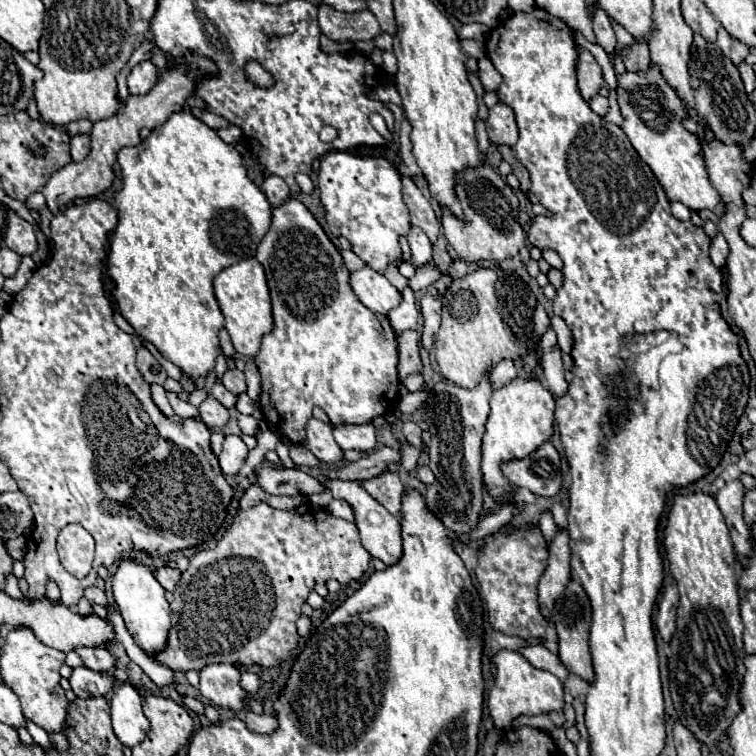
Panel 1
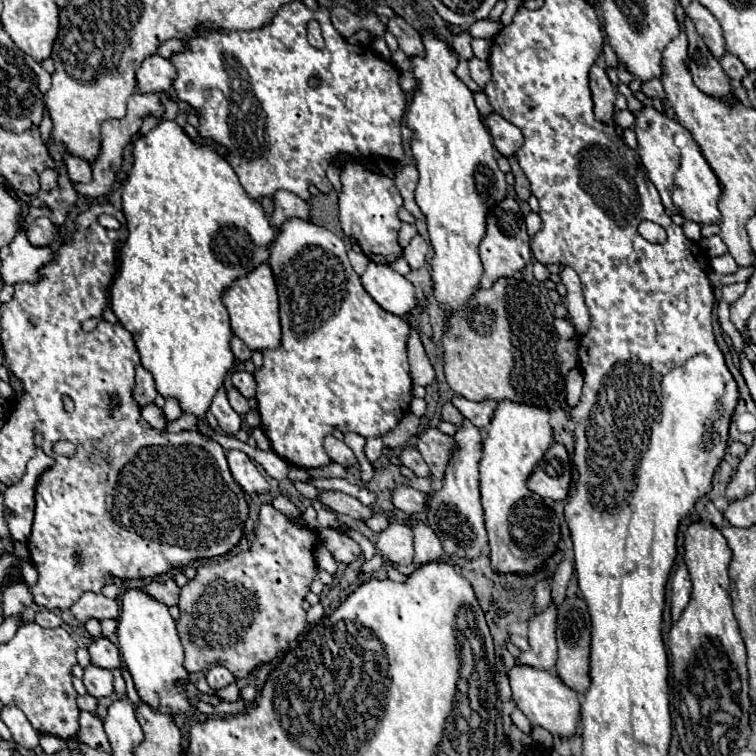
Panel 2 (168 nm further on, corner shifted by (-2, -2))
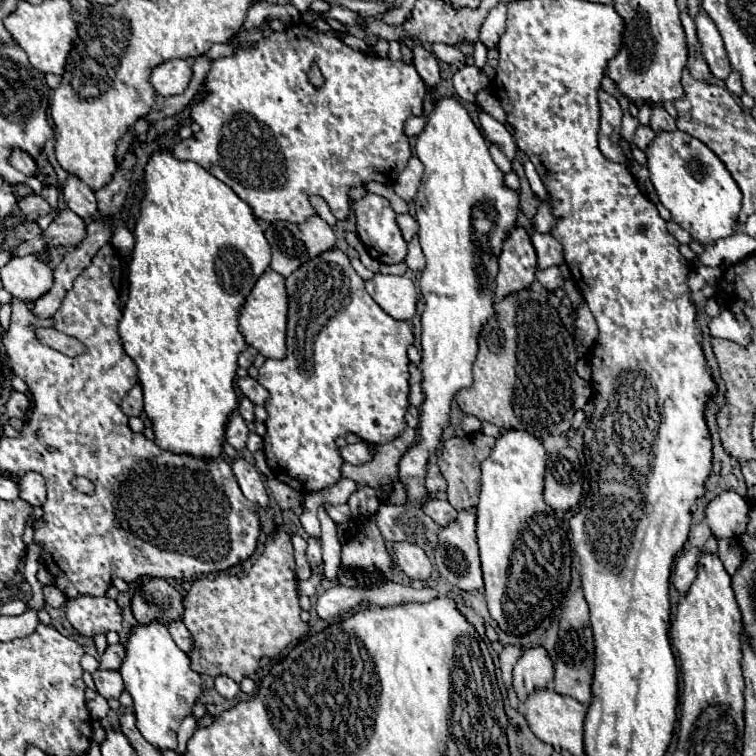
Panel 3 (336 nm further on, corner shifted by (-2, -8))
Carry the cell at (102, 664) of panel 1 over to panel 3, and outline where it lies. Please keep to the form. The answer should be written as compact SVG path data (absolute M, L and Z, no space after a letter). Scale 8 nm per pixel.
M125 643L119 645L109 645L107 651L101 655L101 667L103 669L119 669L119 665L123 663L123 653L125 653Z

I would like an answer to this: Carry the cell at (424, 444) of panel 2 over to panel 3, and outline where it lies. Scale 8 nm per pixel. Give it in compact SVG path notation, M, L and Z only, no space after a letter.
M483 433L479 435L465 435L465 437L451 437L449 441L443 443L441 453L437 455L437 465L443 473L443 477L447 479L447 495L449 495L449 503L457 509L457 511L467 511L473 509L479 501L479 479L481 479L481 461L487 459L487 453L491 453L491 449L495 447L495 439L487 437Z

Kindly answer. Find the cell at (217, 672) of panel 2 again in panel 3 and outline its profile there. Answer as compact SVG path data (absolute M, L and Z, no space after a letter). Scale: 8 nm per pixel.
M215 677L215 689L217 689L217 693L219 695L223 695L225 699L235 699L239 693L241 693L241 689L239 689L239 685L233 681L233 679L229 679L229 677Z

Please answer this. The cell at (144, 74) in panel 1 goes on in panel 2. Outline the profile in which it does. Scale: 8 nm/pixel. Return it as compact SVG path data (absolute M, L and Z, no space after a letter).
M159 55L147 57L137 69L137 89L141 93L161 93L173 85L175 67Z

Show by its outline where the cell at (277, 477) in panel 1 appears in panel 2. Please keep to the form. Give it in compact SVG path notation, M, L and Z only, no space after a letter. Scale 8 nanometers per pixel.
M321 491L317 497L319 503L323 503L325 507L341 513L341 515L349 515L353 519L369 519L373 515L371 507L361 505L359 499L345 495L345 493L337 493L337 491Z

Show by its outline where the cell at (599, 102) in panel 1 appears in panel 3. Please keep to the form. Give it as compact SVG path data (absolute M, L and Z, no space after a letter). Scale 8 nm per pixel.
M639 125L637 133L635 133L635 137L633 137L633 143L635 143L641 151L647 151L647 145L653 141L653 137L655 137L655 133L653 133L649 127Z

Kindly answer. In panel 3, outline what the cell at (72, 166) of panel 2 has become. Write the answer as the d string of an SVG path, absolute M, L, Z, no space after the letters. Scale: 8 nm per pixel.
M69 175L63 183L63 197L67 207L77 213L81 219L91 219L97 213L95 193L77 177Z

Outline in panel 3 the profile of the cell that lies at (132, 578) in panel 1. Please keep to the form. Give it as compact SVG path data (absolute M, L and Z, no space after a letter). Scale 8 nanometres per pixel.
M161 623L137 625L127 639L127 655L121 665L125 689L135 701L135 719L139 733L159 751L177 749L177 729L191 715L201 695L201 675L191 669L189 657L175 645L169 631Z

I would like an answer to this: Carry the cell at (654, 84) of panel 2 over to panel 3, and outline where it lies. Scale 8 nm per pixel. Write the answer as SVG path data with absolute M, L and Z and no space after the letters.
M653 107L653 115L651 115L651 125L649 125L655 133L661 131L675 131L675 119L663 109L663 107Z

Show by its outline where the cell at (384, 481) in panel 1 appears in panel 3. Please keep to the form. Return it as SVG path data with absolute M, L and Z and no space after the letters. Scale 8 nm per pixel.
M431 497L431 501L423 503L423 511L441 527L447 527L451 521L455 521L457 511L449 505L449 501L439 501L435 497Z

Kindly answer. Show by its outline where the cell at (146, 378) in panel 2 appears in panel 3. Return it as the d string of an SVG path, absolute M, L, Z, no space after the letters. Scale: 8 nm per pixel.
M135 385L127 395L125 399L121 401L121 409L127 417L137 417L141 415L143 411L143 391L141 391L141 385Z

